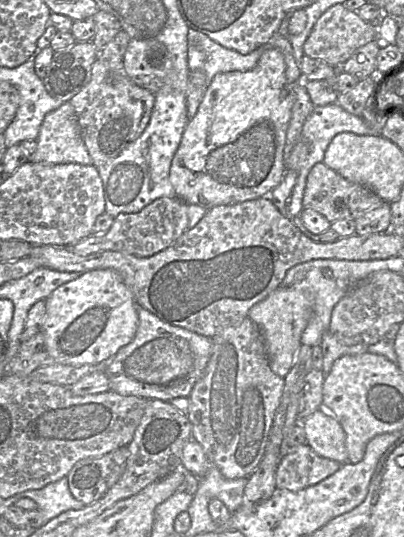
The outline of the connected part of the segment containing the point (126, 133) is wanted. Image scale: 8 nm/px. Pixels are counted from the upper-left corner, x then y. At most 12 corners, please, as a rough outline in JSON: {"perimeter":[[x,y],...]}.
{"perimeter":[[97,58],[69,102],[93,165],[142,134],[155,94]]}

